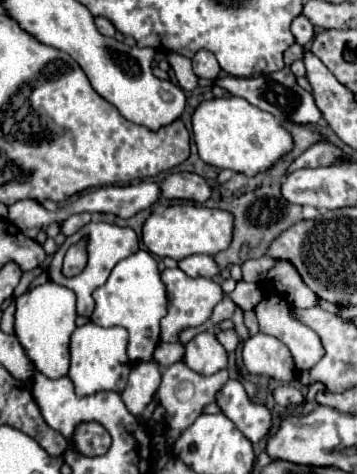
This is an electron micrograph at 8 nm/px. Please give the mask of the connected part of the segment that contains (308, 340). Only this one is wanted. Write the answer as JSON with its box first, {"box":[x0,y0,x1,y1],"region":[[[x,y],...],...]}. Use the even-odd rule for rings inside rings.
{"box":[256,295,324,369],"region":[[[268,295],[256,305],[260,331],[280,339],[292,353],[296,369],[310,369],[324,355],[320,337],[292,317],[292,307],[280,295]]]}

